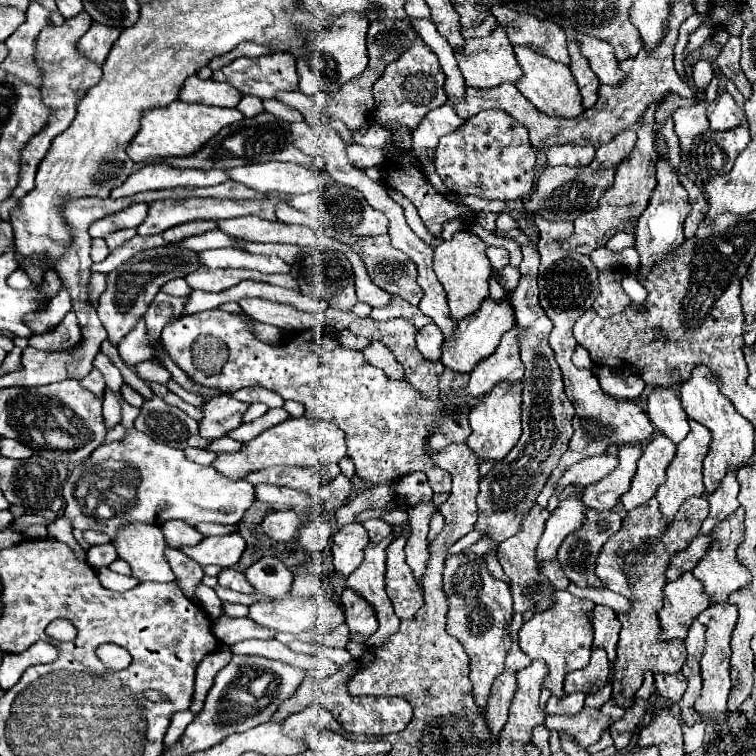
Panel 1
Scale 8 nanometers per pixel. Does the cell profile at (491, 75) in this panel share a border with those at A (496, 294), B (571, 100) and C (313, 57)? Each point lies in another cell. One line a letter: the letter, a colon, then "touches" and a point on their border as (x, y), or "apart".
A: apart
B: touches (518, 64)
C: apart

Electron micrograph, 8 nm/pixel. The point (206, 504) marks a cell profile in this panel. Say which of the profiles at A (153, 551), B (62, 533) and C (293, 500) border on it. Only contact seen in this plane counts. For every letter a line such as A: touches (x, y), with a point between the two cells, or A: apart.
A: touches (135, 523)
B: touches (68, 518)
C: touches (253, 493)

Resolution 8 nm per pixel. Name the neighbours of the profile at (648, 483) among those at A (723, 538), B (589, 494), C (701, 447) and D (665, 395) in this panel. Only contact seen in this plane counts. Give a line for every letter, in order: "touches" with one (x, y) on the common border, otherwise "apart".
A: apart
B: touches (634, 471)
C: touches (666, 470)
D: touches (669, 438)

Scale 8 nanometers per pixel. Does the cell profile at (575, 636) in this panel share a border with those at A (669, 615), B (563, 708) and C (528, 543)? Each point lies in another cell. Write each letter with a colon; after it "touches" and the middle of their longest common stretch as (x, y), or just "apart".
A: apart
B: touches (558, 697)
C: touches (551, 606)

